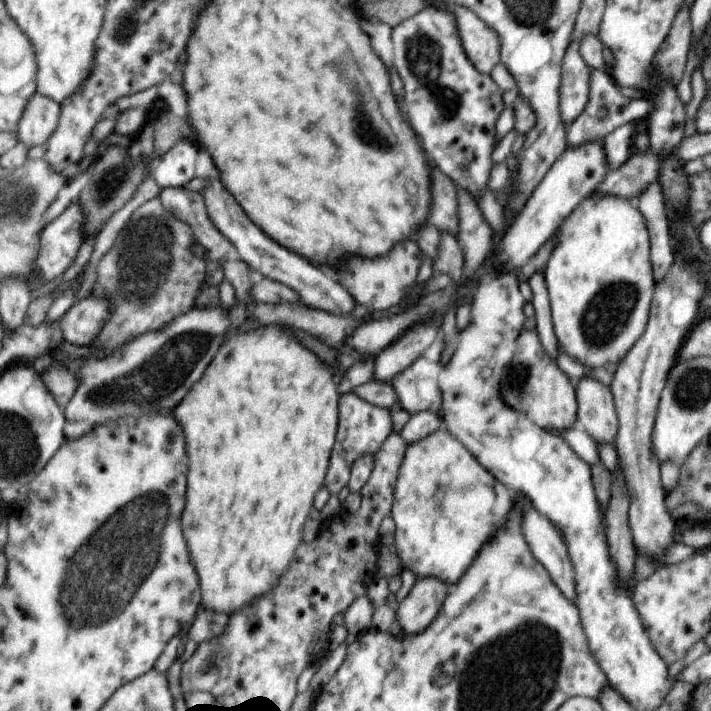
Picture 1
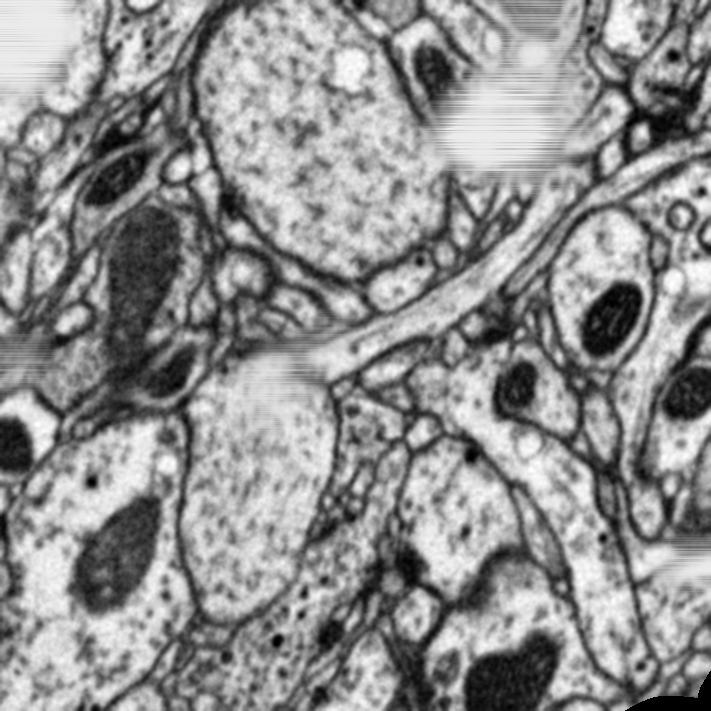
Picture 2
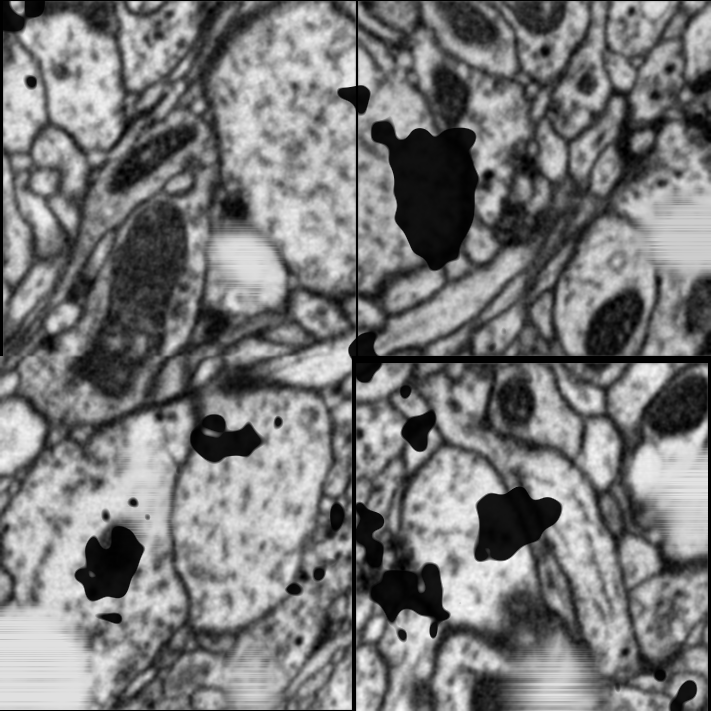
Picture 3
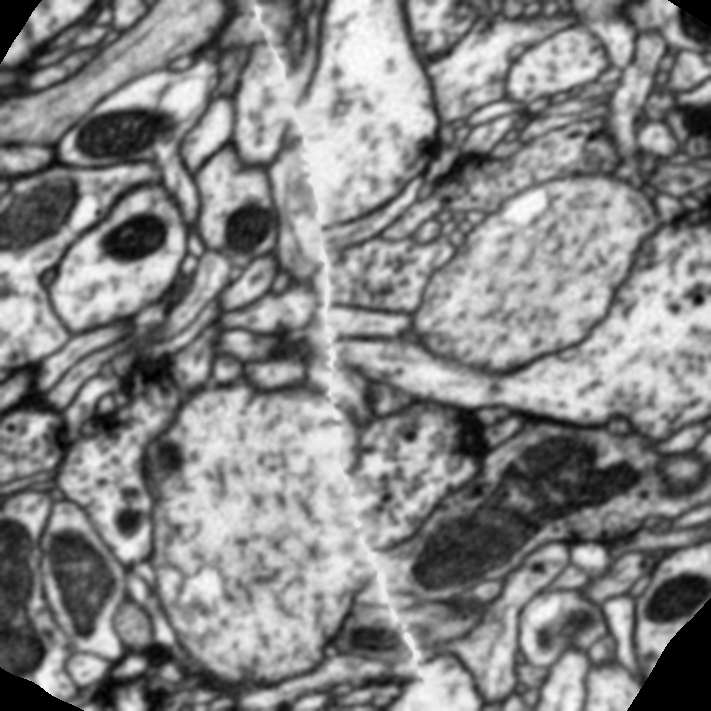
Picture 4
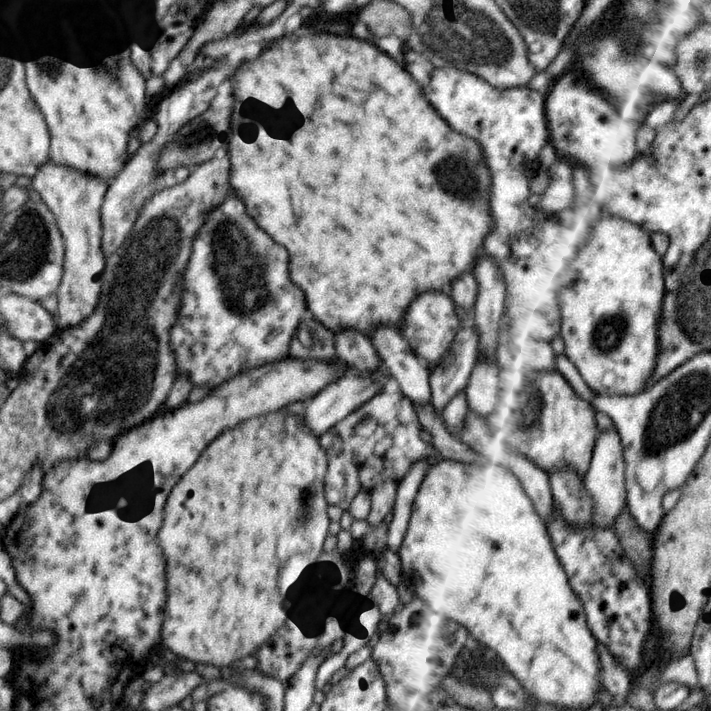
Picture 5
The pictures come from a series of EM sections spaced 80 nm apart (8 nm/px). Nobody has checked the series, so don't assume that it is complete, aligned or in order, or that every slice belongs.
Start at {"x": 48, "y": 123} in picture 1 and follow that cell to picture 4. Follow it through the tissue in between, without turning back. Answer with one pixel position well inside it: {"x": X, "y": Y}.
{"x": 490, "y": 651}

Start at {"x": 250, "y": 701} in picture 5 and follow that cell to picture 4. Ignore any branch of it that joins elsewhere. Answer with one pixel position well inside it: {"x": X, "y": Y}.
{"x": 657, "y": 136}

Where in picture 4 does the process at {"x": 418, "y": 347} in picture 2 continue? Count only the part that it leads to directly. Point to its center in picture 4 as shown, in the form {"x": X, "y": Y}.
{"x": 359, "y": 322}

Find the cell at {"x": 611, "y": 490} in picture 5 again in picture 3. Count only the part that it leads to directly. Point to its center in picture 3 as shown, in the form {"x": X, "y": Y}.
{"x": 599, "y": 460}

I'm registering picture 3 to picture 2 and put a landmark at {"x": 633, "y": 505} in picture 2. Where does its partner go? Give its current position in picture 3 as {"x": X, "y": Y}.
{"x": 629, "y": 512}

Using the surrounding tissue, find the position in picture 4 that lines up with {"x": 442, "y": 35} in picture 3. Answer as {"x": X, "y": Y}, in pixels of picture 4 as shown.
{"x": 106, "y": 579}

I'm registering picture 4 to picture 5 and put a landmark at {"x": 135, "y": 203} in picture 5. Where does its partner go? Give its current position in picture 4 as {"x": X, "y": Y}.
{"x": 445, "y": 604}

